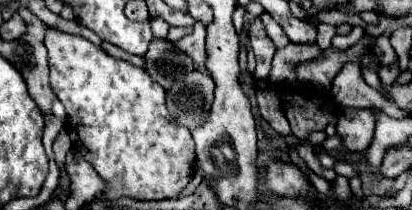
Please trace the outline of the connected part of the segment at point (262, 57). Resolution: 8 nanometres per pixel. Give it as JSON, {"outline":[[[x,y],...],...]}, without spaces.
{"outline":[[[255,19],[253,21],[253,27],[251,27],[251,45],[253,45],[253,51],[255,51],[255,59],[257,59],[257,69],[255,69],[255,77],[265,81],[269,77],[269,71],[271,71],[271,63],[273,56],[276,52],[276,47],[273,42],[263,31],[263,23],[261,19]]]}

